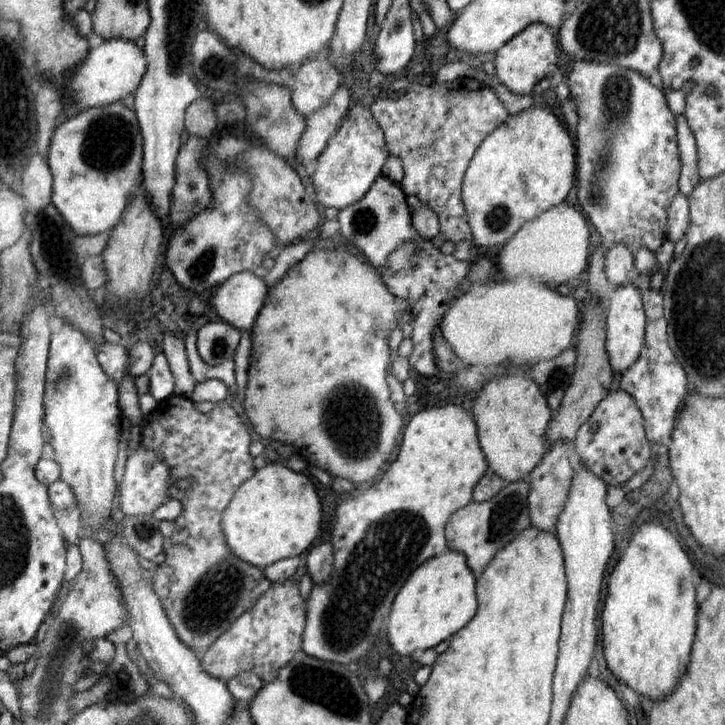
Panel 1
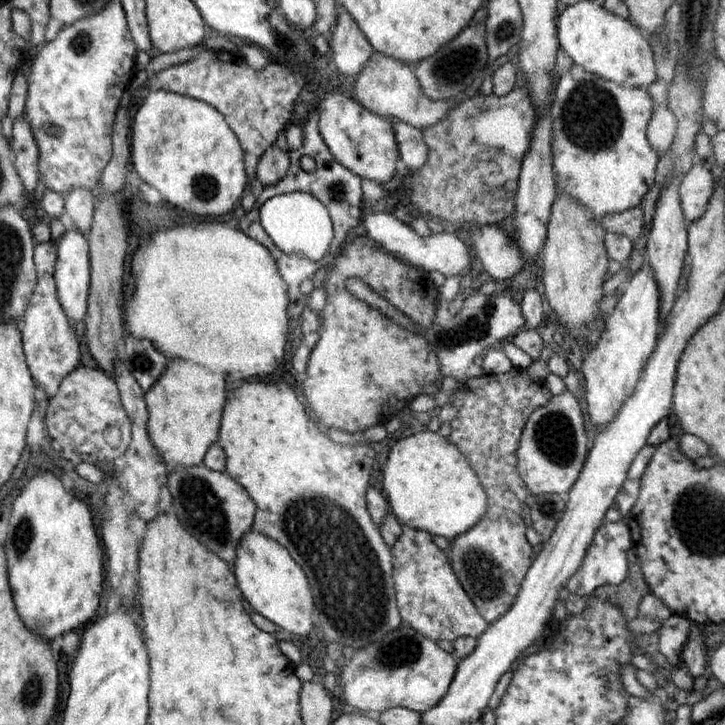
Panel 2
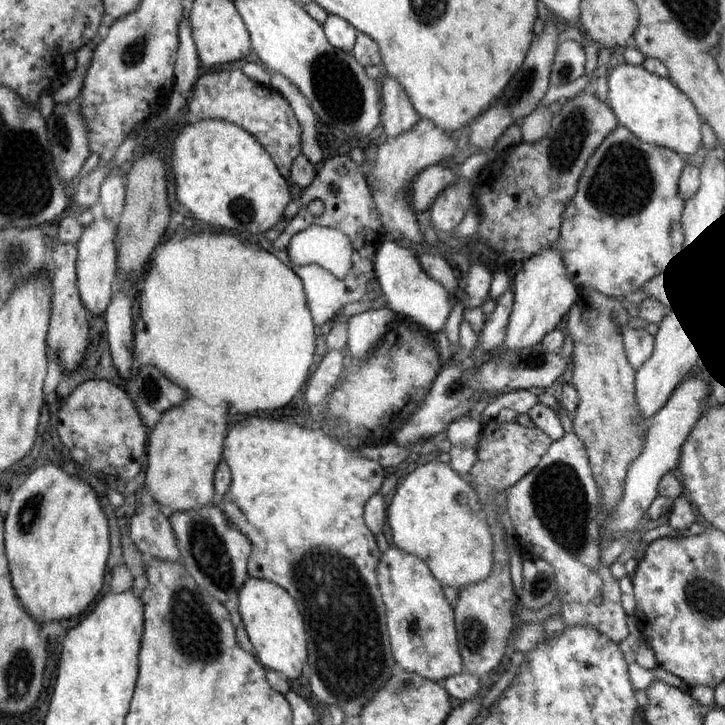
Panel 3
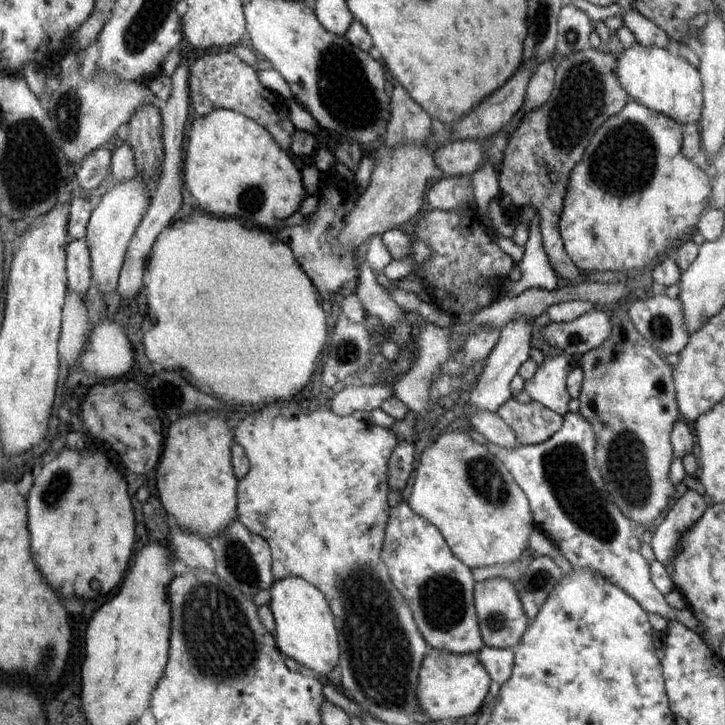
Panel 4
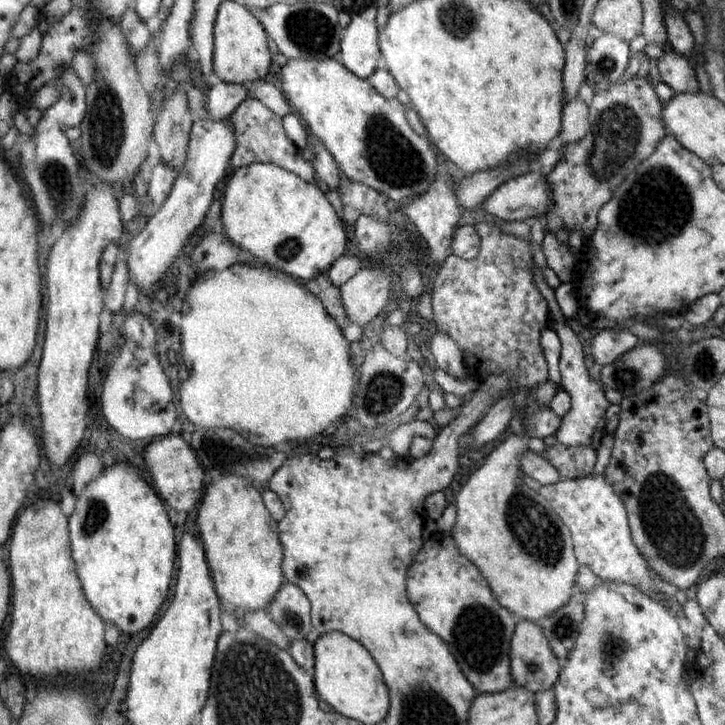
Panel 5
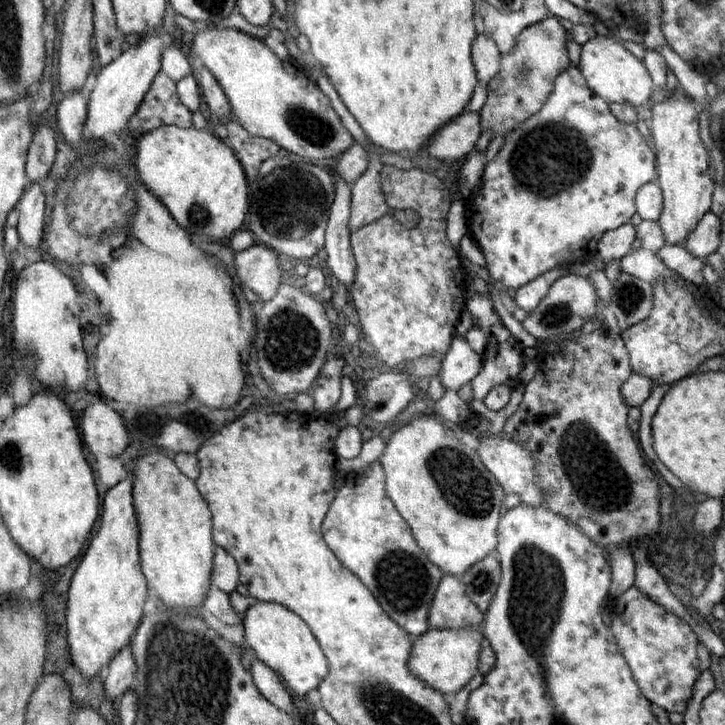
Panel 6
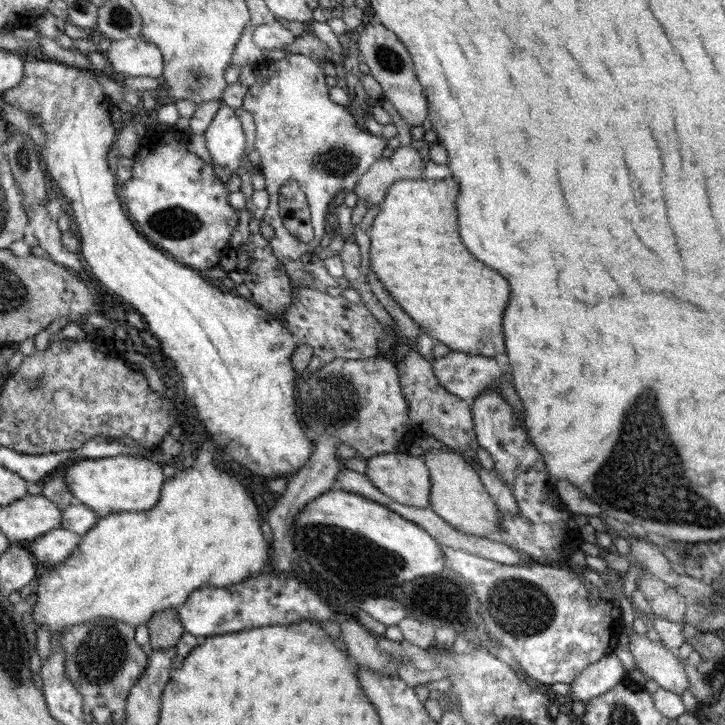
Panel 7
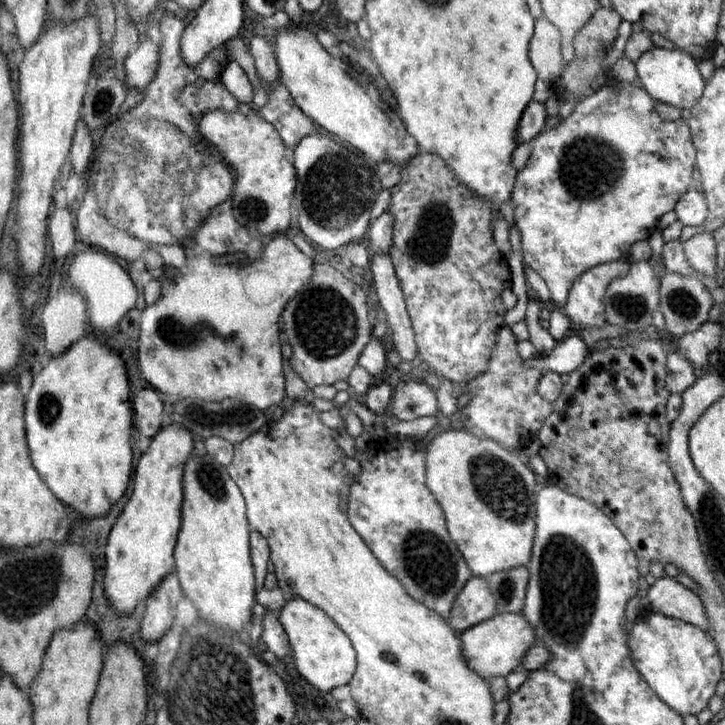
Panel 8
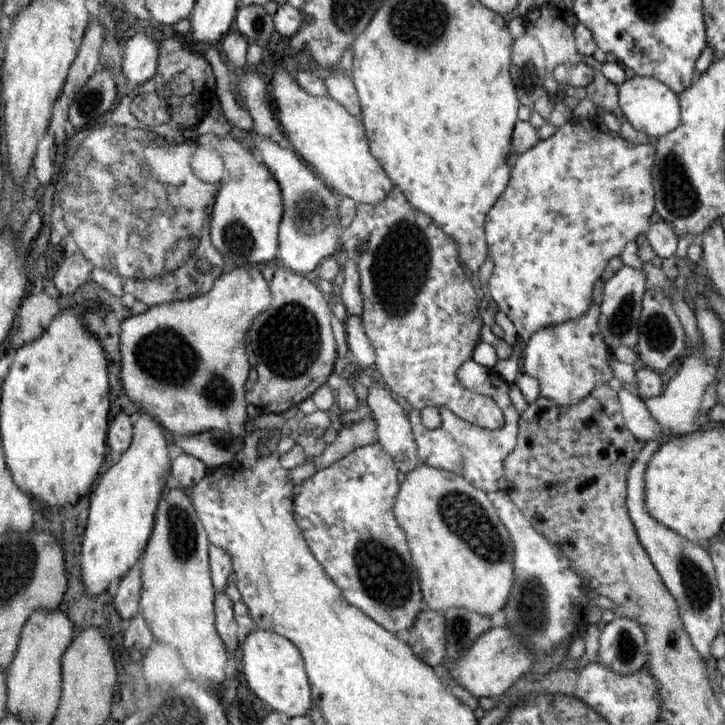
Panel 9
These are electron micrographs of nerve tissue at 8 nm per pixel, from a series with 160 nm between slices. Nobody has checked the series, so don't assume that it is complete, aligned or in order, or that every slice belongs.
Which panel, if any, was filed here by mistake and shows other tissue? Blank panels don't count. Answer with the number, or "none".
7

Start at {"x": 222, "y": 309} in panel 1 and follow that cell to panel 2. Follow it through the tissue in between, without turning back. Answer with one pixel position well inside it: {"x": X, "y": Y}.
{"x": 445, "y": 253}

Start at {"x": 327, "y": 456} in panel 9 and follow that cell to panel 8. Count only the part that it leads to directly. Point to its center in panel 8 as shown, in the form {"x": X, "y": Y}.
{"x": 414, "y": 399}

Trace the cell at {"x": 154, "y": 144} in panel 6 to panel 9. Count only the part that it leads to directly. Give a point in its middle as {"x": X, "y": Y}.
{"x": 244, "y": 227}

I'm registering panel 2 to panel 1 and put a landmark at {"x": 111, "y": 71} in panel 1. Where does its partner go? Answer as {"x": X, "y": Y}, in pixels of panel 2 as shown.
{"x": 587, "y": 41}

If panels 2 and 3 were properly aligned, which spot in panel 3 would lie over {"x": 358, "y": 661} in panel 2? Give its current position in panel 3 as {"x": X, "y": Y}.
{"x": 342, "y": 696}

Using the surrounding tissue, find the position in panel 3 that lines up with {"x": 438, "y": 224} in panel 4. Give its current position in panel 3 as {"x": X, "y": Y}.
{"x": 434, "y": 244}

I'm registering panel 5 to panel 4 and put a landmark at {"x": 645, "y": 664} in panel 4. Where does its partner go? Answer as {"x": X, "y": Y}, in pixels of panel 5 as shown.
{"x": 684, "y": 704}

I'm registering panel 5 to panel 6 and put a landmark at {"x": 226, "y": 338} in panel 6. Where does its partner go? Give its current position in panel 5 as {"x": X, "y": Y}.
{"x": 312, "y": 382}

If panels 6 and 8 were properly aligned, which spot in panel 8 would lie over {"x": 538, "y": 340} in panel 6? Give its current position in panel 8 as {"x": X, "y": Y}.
{"x": 581, "y": 340}

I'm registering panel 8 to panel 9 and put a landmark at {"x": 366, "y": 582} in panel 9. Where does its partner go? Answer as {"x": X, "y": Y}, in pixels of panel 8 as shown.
{"x": 401, "y": 558}

